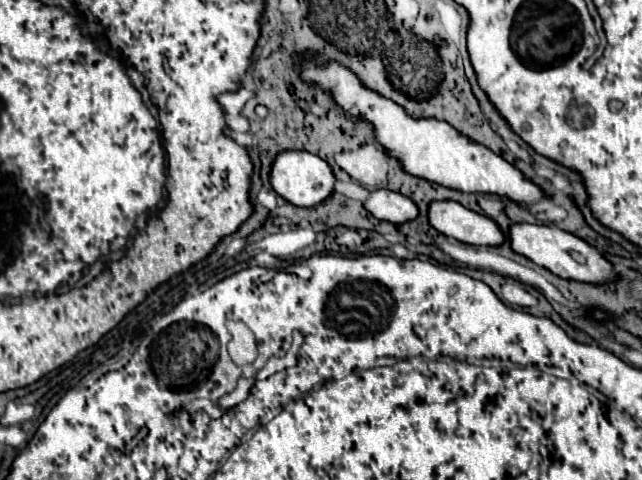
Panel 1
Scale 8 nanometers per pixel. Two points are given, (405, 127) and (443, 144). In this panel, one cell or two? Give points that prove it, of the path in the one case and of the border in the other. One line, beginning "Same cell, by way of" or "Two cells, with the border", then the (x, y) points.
Same cell, by way of (424, 133)

